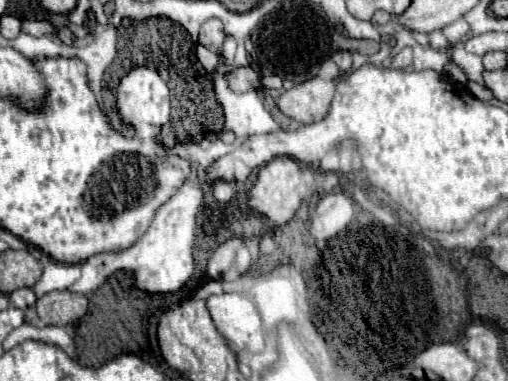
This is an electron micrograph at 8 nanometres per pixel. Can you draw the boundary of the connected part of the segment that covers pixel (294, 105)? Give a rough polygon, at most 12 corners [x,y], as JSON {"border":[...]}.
{"border":[[315,76],[283,92],[277,106],[301,124],[329,112],[335,80]]}

